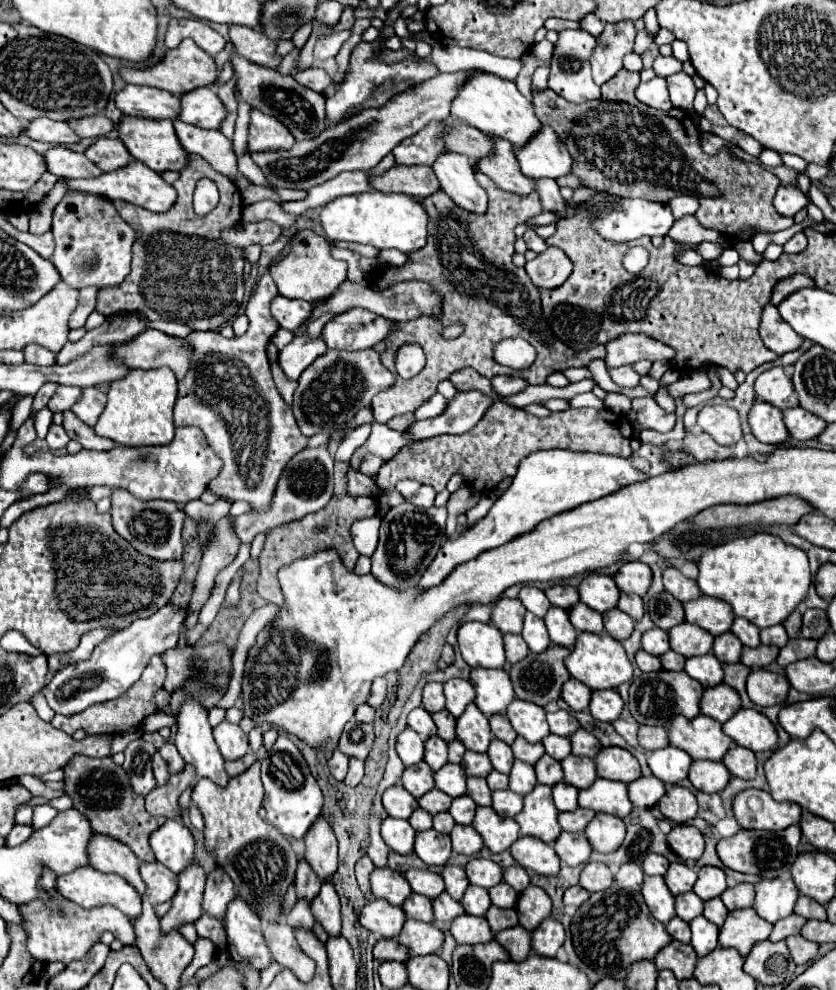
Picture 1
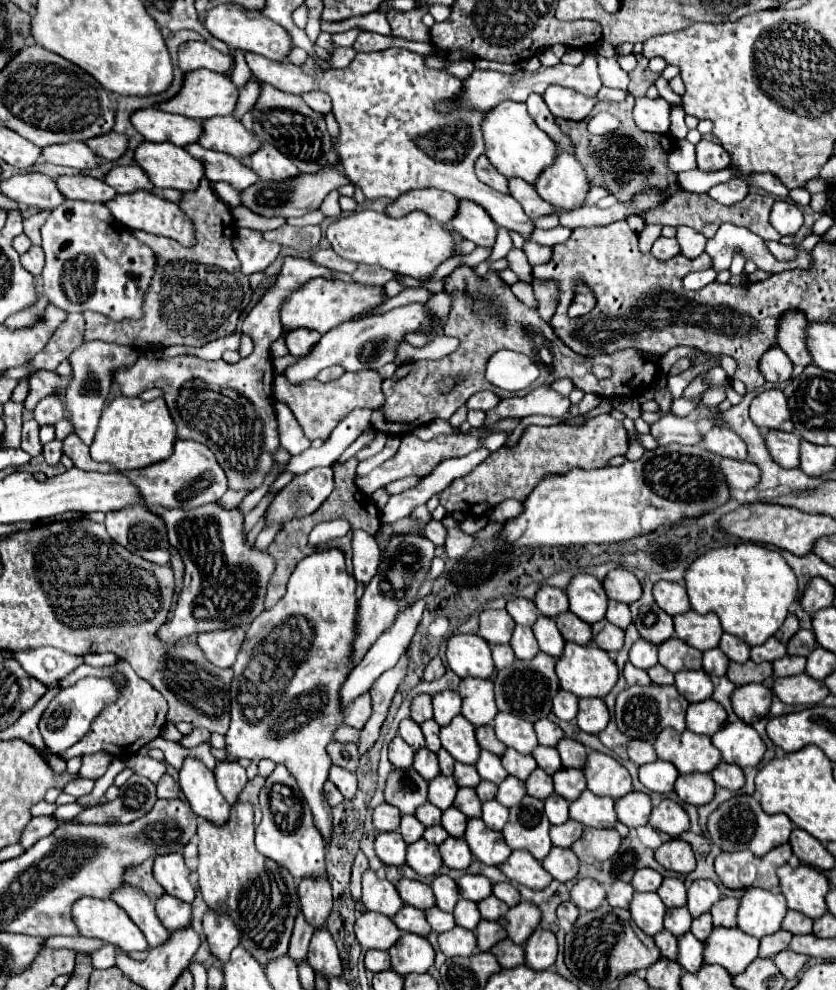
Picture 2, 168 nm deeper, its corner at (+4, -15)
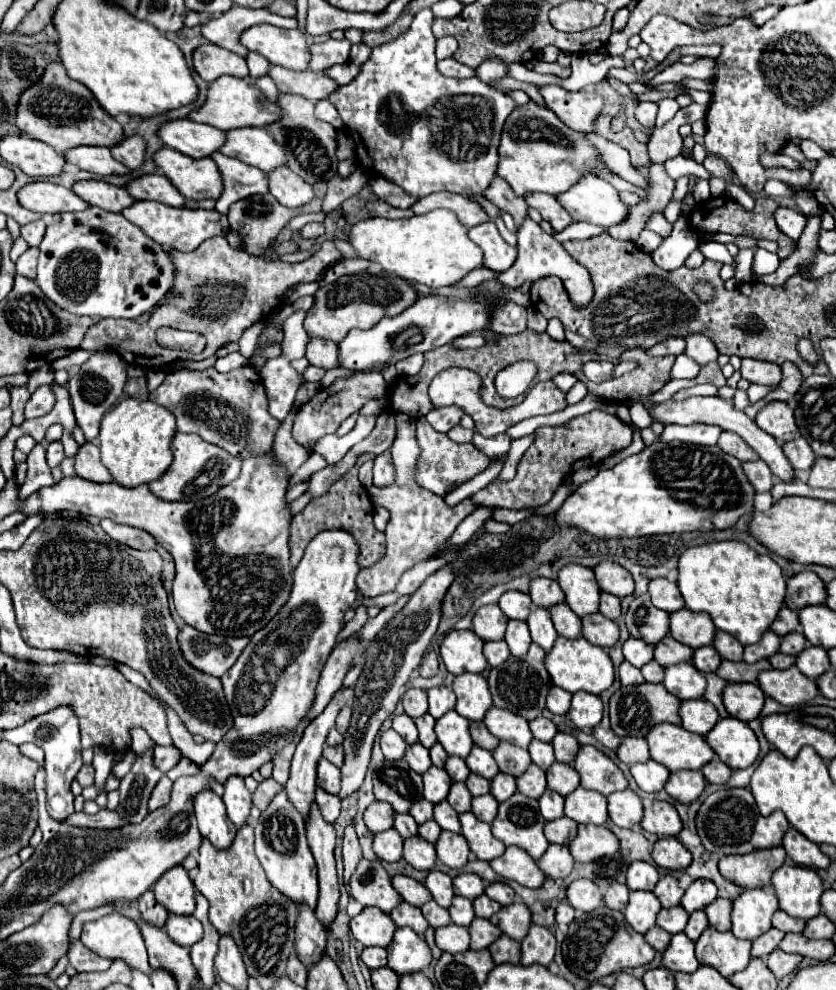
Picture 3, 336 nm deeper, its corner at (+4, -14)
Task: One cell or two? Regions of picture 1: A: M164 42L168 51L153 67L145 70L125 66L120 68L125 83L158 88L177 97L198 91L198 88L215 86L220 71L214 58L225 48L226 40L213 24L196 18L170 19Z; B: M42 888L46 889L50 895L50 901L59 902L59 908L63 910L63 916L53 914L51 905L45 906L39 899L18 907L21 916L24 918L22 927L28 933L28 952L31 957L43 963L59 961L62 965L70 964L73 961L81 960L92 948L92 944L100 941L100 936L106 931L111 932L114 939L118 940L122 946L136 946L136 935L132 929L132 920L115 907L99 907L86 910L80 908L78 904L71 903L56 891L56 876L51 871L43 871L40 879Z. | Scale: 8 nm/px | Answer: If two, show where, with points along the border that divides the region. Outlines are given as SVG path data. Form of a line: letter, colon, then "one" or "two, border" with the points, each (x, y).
A: two, border (168, 49), (176, 47), (186, 38), (189, 38), (214, 57)
B: one

